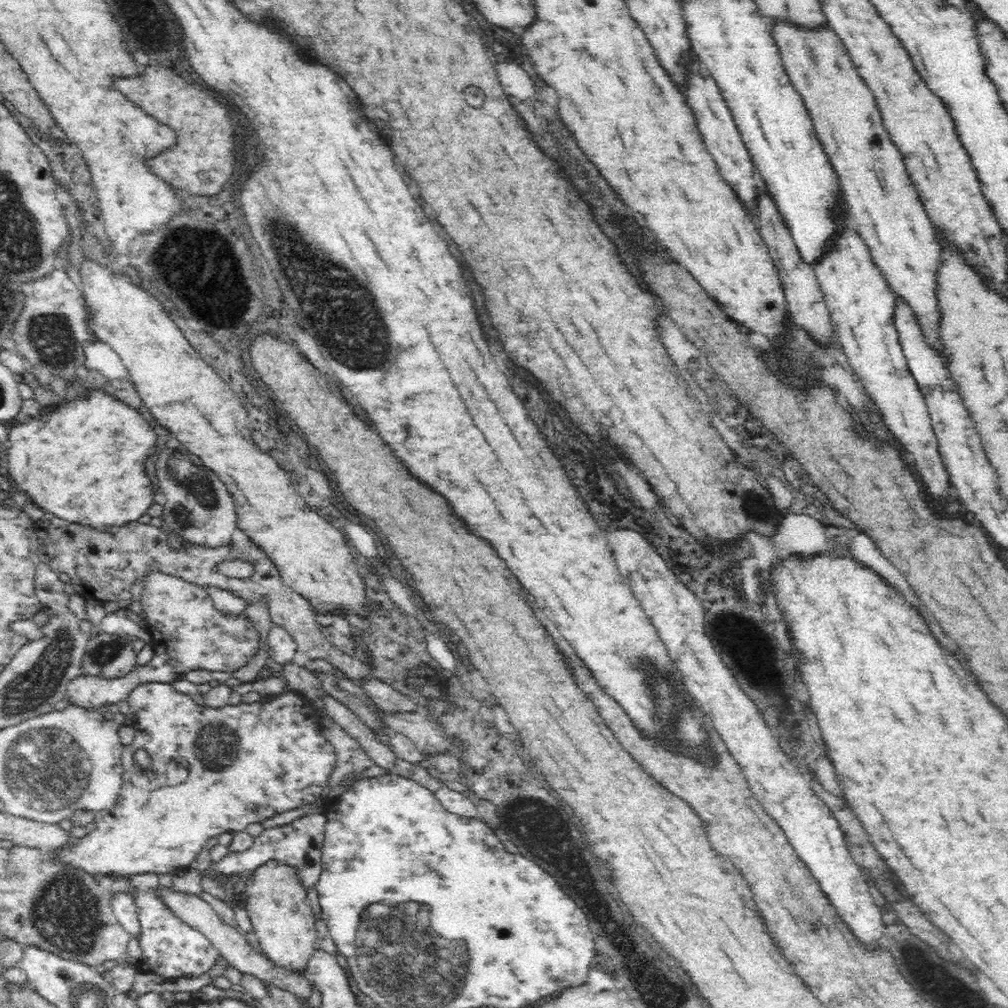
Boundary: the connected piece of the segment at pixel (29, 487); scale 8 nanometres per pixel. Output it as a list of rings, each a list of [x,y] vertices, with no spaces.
[[[96,392],[90,402],[78,402],[78,404],[68,404],[64,408],[58,408],[54,410],[52,414],[46,414],[38,420],[38,416],[33,420],[26,420],[23,424],[14,426],[7,434],[6,444],[8,445],[8,452],[6,452],[6,458],[8,458],[8,474],[9,480],[12,480],[13,486],[15,486],[18,494],[26,496],[27,502],[36,506],[38,510],[42,510],[46,515],[52,515],[60,520],[65,520],[70,524],[79,524],[84,529],[90,529],[92,531],[106,531],[109,528],[124,528],[128,524],[134,524],[138,522],[142,516],[146,516],[146,512],[150,510],[150,506],[154,504],[154,492],[150,488],[150,480],[144,476],[144,458],[150,450],[150,446],[154,446],[154,430],[148,426],[148,422],[136,414],[132,408],[120,404],[120,402],[114,402],[110,396],[102,394],[102,392]]]

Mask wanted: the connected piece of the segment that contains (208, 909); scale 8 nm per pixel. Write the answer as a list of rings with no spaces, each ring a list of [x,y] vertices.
[[[171,888],[163,889],[162,895],[164,899],[172,905],[172,909],[184,919],[188,921],[192,927],[196,927],[204,935],[208,935],[208,938],[212,940],[216,948],[220,951],[220,954],[224,955],[228,959],[228,964],[234,966],[234,968],[240,970],[242,973],[250,973],[258,977],[263,982],[276,983],[283,989],[288,989],[295,995],[300,996],[302,1000],[306,1000],[311,994],[310,979],[308,976],[302,977],[291,974],[290,972],[283,971],[281,968],[274,967],[271,961],[264,957],[264,954],[259,954],[245,939],[244,932],[239,929],[224,923],[214,910],[214,906],[210,902],[206,902],[201,897],[190,896],[189,894],[182,894],[176,892]]]

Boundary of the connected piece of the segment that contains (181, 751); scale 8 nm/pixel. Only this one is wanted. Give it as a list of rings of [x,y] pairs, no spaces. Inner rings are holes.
[[[154,681],[146,684],[140,684],[133,688],[125,698],[131,711],[137,715],[138,721],[134,728],[136,729],[135,739],[130,746],[126,746],[123,753],[123,769],[125,772],[125,784],[121,793],[121,799],[118,799],[117,807],[110,812],[101,812],[96,814],[93,821],[96,829],[87,832],[82,838],[72,839],[70,842],[56,847],[54,851],[44,853],[47,862],[57,863],[71,871],[82,872],[84,875],[91,876],[92,879],[107,887],[110,883],[116,883],[118,880],[129,879],[130,876],[146,876],[164,874],[178,875],[186,869],[190,869],[197,860],[199,852],[206,845],[208,838],[217,837],[223,832],[233,831],[234,833],[246,830],[248,824],[259,823],[266,818],[294,810],[303,804],[313,803],[320,796],[322,790],[329,785],[328,778],[336,770],[339,759],[336,756],[336,748],[321,733],[318,724],[318,713],[308,706],[300,694],[295,692],[280,692],[277,695],[265,696],[254,703],[241,703],[240,705],[228,705],[218,709],[212,709],[202,703],[196,703],[190,695],[179,693],[167,681]],[[144,751],[150,756],[150,763],[145,767],[136,761],[136,754]]]

